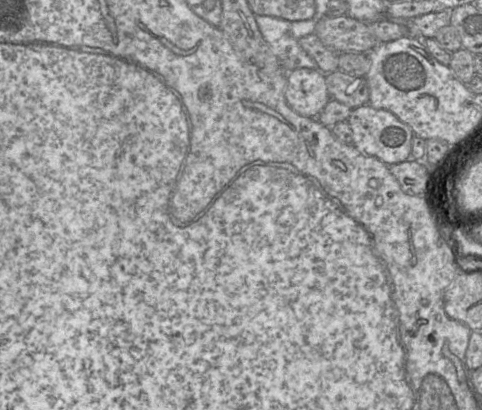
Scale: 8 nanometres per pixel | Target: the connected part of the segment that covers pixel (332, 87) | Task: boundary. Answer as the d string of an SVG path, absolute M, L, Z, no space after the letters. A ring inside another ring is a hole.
M336 70L325 75L330 98L350 109L369 103L369 87L365 77L354 77Z

